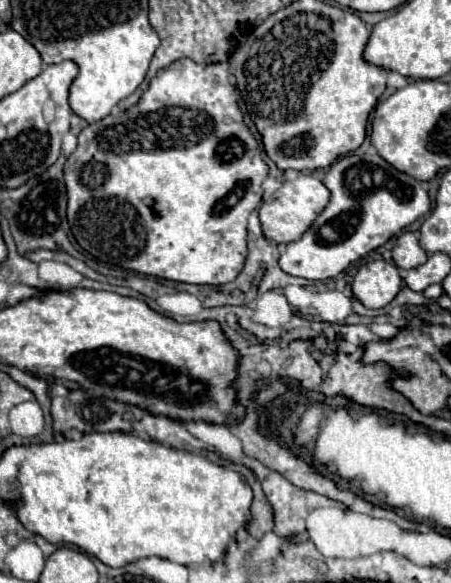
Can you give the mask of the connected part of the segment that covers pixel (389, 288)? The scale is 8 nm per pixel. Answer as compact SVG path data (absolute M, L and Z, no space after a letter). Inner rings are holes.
M371 260L353 278L353 294L367 308L387 306L401 290L401 276L393 262Z

